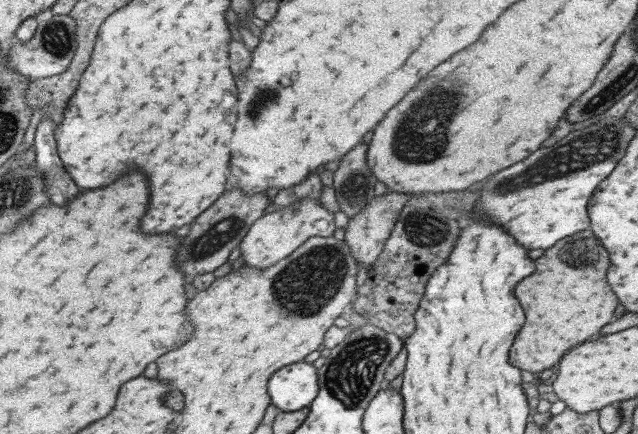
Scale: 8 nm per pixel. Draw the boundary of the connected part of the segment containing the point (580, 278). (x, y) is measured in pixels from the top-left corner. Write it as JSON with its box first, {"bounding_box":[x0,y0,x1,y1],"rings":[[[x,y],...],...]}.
{"bounding_box":[510,227,619,373],"rings":[[[590,227],[558,241],[536,259],[536,271],[516,287],[516,297],[526,311],[526,323],[510,349],[510,363],[514,367],[532,373],[550,369],[568,349],[584,343],[612,321],[619,299],[606,281],[608,267],[608,251]]]}

